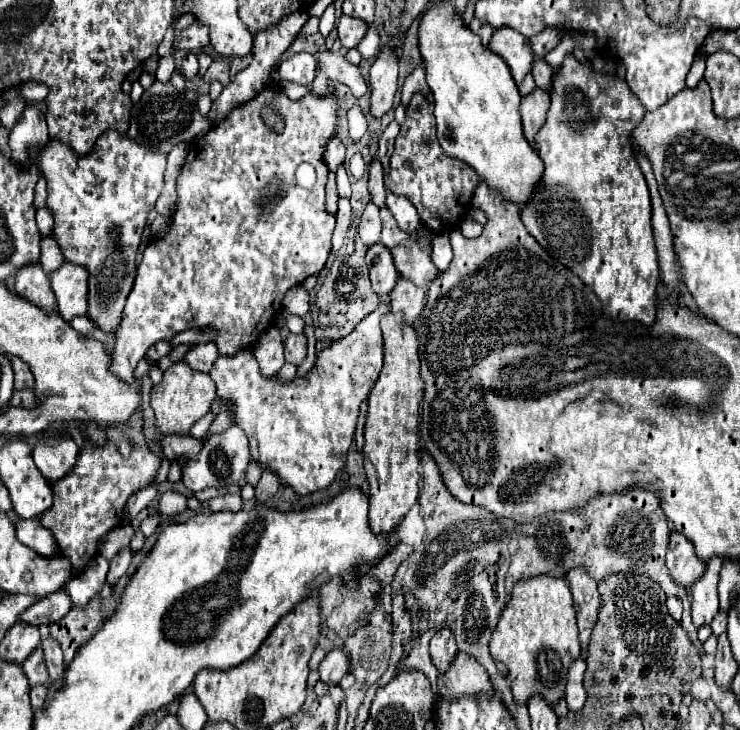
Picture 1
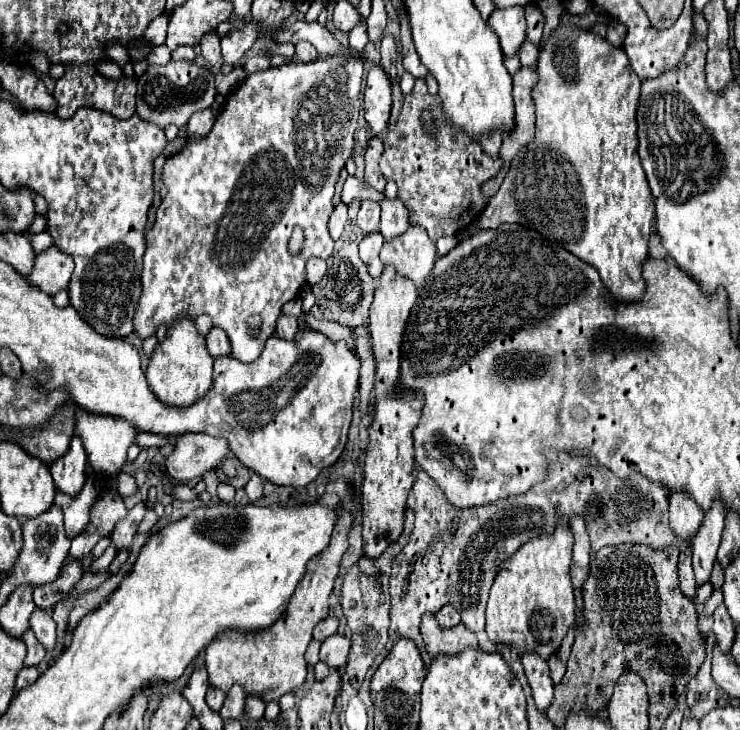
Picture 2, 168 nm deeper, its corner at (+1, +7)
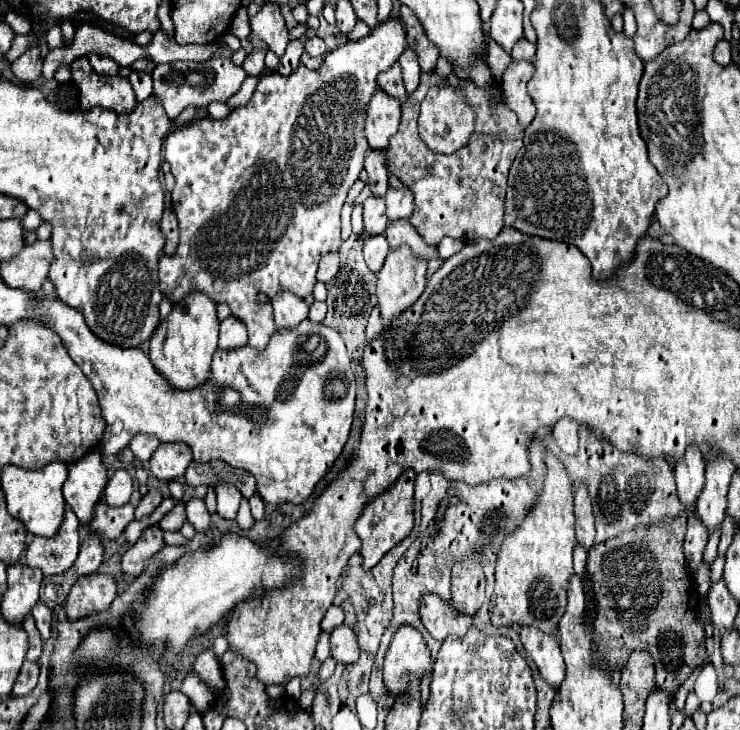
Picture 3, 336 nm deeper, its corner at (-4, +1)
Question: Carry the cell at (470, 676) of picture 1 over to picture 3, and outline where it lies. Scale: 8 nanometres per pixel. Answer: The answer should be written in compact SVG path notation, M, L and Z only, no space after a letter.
M424 595L420 603L420 617L428 633L436 641L444 641L446 637L462 637L472 627L472 617L462 615L450 607L450 603L444 603L438 595Z

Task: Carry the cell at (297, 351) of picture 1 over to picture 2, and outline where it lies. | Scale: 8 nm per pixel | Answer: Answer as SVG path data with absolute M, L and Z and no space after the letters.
M279 315L279 319L277 319L277 331L275 331L277 337L293 341L297 329L299 329L297 317L293 317L293 315Z

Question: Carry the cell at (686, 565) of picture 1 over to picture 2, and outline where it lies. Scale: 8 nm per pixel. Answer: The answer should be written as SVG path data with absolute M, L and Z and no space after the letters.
M687 491L669 493L669 521L675 535L681 539L691 539L703 521L703 509L693 501Z

